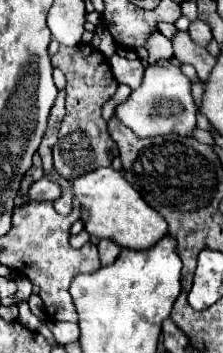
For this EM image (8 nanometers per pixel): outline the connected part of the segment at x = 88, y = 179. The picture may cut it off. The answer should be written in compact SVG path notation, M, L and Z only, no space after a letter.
M110 166L96 168L92 172L74 178L72 192L74 192L74 200L78 200L88 214L86 232L94 238L110 238L116 240L122 248L144 250L144 246L152 246L168 230L160 214L156 214L156 210L150 210L144 198L126 182L126 178Z

